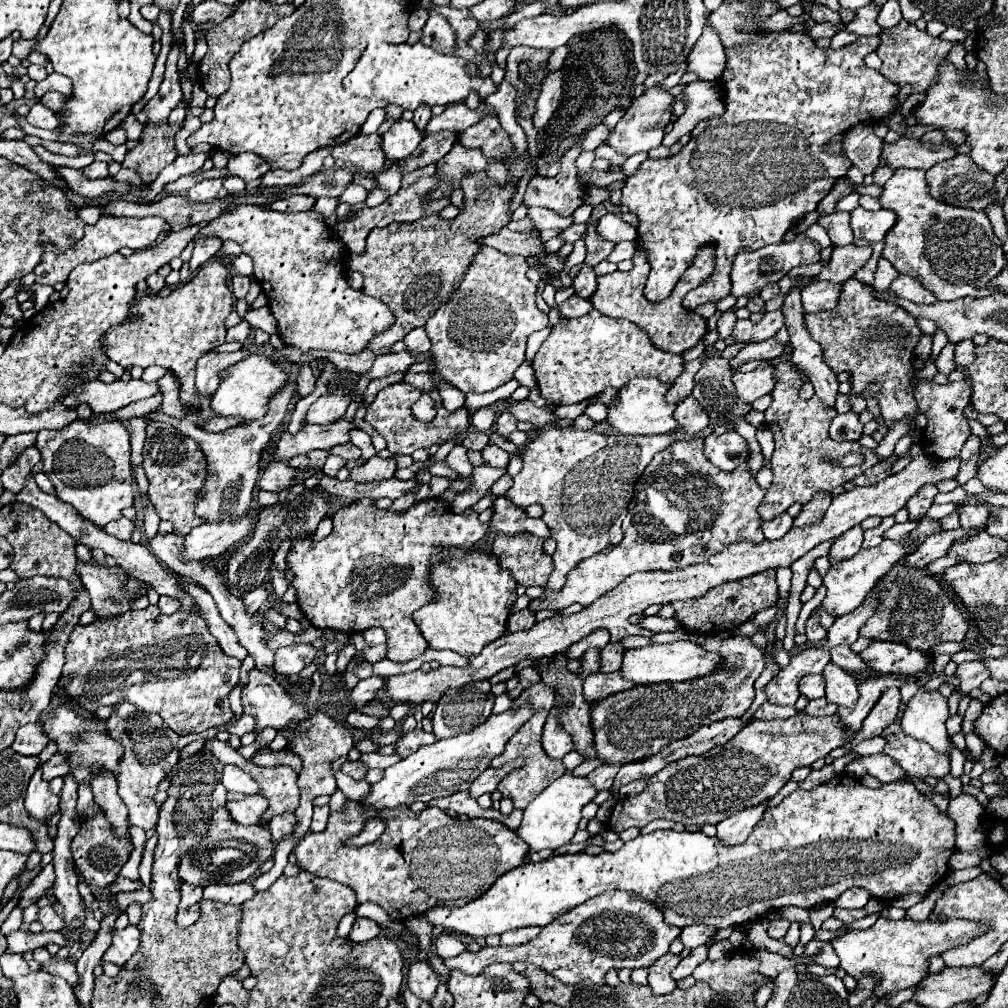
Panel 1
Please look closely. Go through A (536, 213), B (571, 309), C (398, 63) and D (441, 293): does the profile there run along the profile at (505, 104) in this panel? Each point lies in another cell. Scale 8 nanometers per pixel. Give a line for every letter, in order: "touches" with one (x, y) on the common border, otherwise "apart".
A: apart
B: apart
C: touches (491, 94)
D: touches (509, 137)

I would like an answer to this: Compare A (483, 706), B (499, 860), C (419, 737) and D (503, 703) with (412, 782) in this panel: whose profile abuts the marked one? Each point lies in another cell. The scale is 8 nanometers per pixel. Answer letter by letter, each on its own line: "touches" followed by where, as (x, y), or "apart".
A: touches (467, 730)
B: touches (393, 808)
C: touches (419, 748)
D: touches (504, 711)

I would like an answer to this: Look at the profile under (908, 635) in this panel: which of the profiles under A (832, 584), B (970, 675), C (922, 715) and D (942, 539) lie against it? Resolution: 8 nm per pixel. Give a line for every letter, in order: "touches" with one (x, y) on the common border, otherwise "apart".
A: touches (891, 566)
B: apart
C: apart
D: touches (911, 566)

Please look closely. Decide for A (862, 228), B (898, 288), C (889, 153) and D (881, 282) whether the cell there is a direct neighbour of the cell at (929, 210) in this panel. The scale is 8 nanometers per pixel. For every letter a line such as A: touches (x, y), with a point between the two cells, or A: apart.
A: touches (894, 223)
B: touches (920, 283)
C: touches (911, 168)
D: touches (891, 264)

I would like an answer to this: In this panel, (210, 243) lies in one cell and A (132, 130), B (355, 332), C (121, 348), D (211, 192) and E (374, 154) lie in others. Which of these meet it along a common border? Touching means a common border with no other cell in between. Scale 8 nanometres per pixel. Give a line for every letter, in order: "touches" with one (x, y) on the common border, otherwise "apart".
A: apart
B: touches (213, 235)
C: touches (207, 262)
D: apart
E: apart

